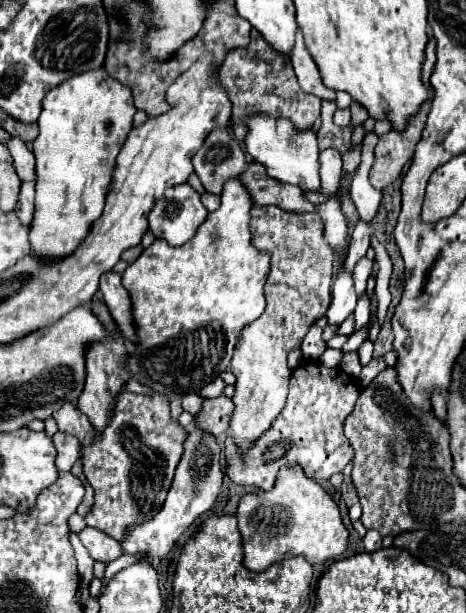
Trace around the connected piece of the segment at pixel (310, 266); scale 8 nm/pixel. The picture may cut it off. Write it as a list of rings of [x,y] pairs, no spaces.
[[[252,206],[250,212],[250,230],[252,230],[252,244],[256,250],[270,256],[270,272],[266,278],[266,310],[260,318],[250,322],[236,344],[236,352],[230,364],[232,374],[236,376],[234,386],[234,416],[230,422],[230,436],[240,446],[240,450],[248,450],[250,444],[270,428],[274,418],[282,412],[288,396],[288,384],[290,384],[290,366],[288,366],[288,354],[294,348],[300,348],[304,336],[308,334],[310,326],[326,314],[330,308],[330,286],[332,286],[332,250],[322,238],[322,220],[314,212],[286,212],[278,206]]]

